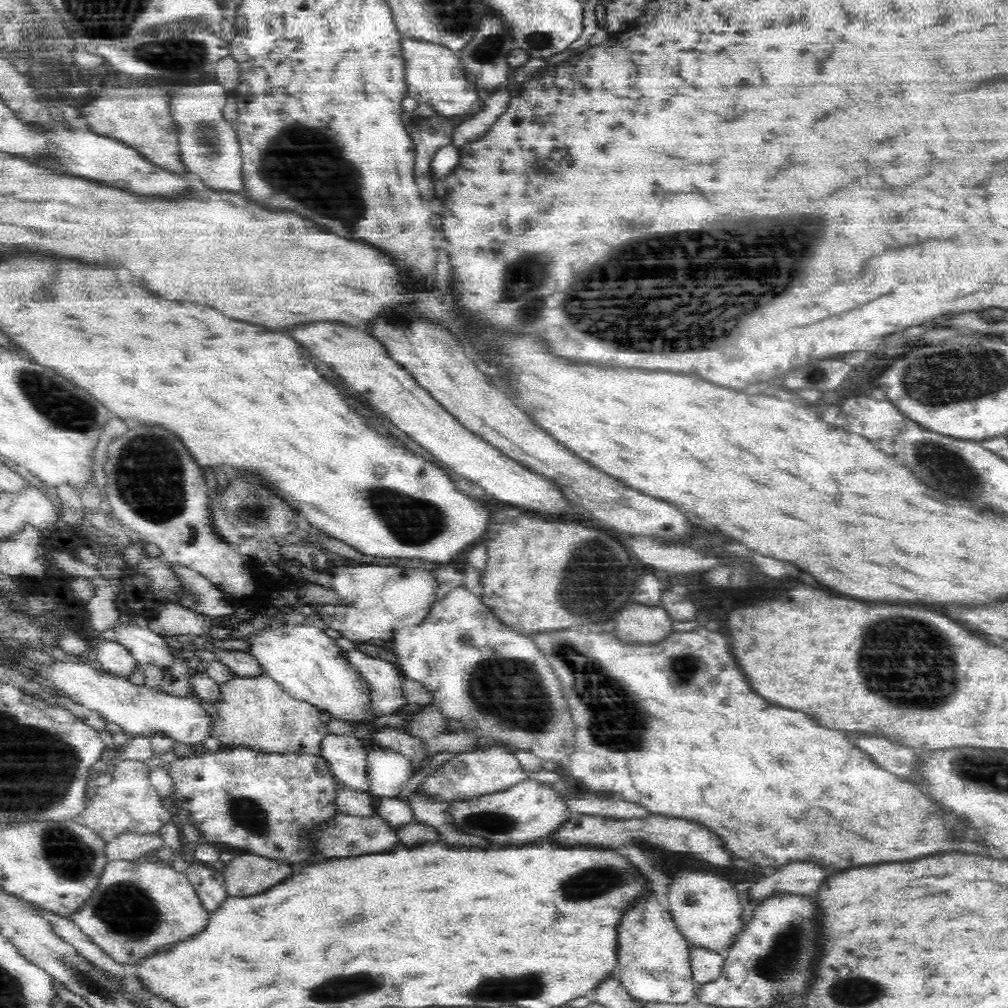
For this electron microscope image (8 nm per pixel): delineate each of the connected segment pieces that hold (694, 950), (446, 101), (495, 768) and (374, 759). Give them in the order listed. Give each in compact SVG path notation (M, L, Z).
M690 945L688 962L693 982L702 985L715 980L721 974L724 957L719 951L710 950L703 946Z
M402 36L400 39L401 55L405 66L405 92L418 103L430 104L443 118L462 116L471 113L478 106L480 99L477 87L466 76L457 51L444 46L443 43L422 40L418 37Z
M492 746L486 748L486 750L472 749L460 754L455 754L454 758L437 767L434 773L422 780L422 784L418 786L411 796L415 798L416 795L420 795L421 798L434 799L434 801L444 803L448 800L452 800L453 797L458 796L482 796L500 792L506 790L508 787L528 780L529 777L530 774L524 771L524 768L520 765L514 751L508 750L506 746Z
M371 746L366 763L366 792L376 800L398 796L413 776L409 760L394 751Z

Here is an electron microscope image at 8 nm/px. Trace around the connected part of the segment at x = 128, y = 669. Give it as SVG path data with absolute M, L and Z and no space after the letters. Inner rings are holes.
M105 640L99 643L92 653L94 659L100 663L102 671L121 679L128 679L138 668L133 654L116 641Z

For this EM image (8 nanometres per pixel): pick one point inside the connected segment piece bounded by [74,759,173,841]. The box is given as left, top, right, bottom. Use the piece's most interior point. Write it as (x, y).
(130, 802)

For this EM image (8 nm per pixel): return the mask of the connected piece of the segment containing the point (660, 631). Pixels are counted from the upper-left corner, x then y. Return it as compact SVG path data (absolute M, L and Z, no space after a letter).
M636 604L624 608L616 616L616 628L612 635L618 643L624 645L650 646L670 634L673 631L672 624L662 607L652 608Z

